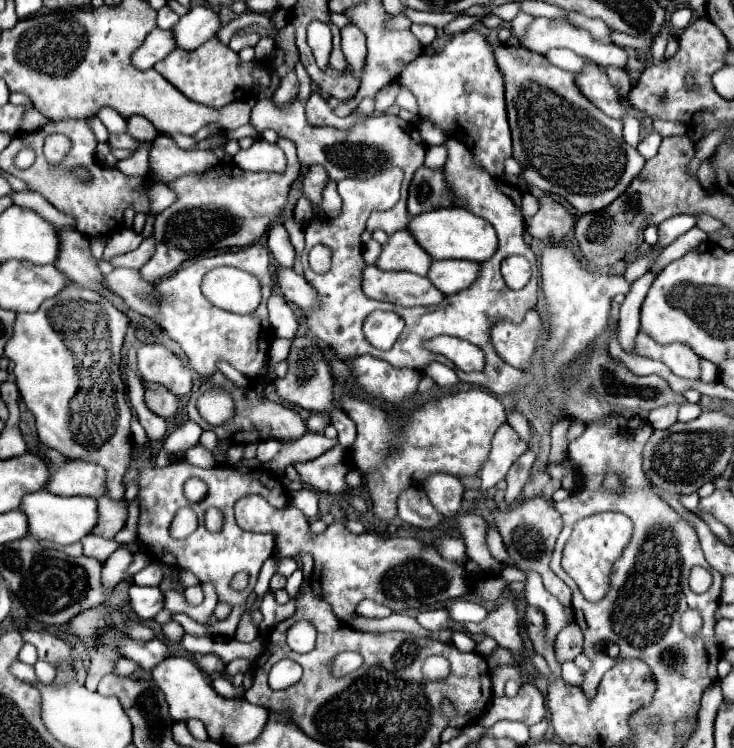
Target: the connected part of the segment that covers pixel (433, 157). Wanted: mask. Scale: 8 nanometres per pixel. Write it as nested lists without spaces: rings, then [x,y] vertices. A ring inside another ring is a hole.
[[[428,146],[424,166],[434,168],[434,170],[436,170],[436,168],[442,168],[442,166],[444,166],[444,162],[446,162],[446,156],[448,156],[446,146]]]

